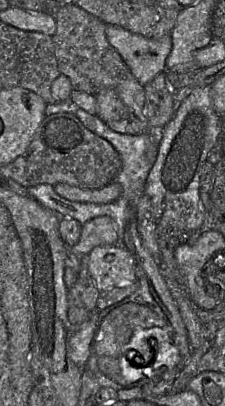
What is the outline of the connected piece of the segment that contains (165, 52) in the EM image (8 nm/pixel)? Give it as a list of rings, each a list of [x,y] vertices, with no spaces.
[[[107,24],[106,38],[142,85],[167,70],[166,60],[172,49],[171,34],[147,38],[118,25]]]

